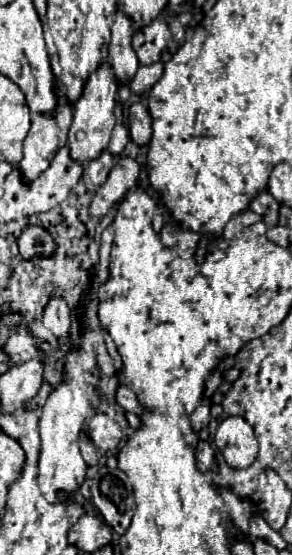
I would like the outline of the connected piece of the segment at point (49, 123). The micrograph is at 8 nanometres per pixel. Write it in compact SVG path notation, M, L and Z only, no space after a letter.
M58 88L58 106L44 116L32 114L32 124L24 140L24 158L18 162L16 170L24 182L34 180L44 168L48 168L52 156L66 144L72 110L64 106L64 96Z

